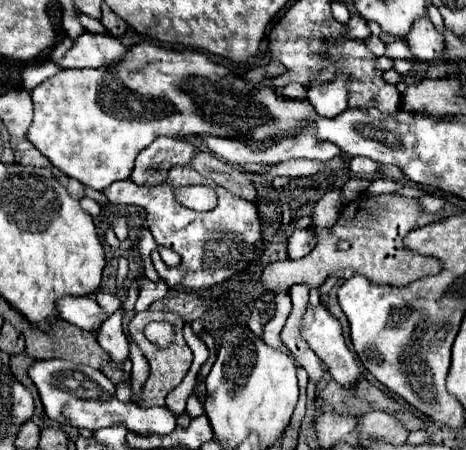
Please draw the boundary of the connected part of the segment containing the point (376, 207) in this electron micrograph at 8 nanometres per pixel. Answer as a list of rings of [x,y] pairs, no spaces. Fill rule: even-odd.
[[[393,194],[365,198],[361,196],[359,200],[347,204],[341,210],[333,230],[319,230],[317,234],[319,242],[311,254],[307,254],[301,260],[269,264],[263,270],[259,282],[271,296],[275,296],[281,288],[289,288],[297,282],[305,282],[309,286],[323,284],[335,272],[341,272],[343,280],[347,280],[353,274],[363,274],[375,284],[407,286],[413,280],[419,280],[441,270],[441,264],[435,258],[425,258],[403,248],[403,238],[417,228],[417,220],[421,214],[423,212],[415,198],[403,198]],[[339,240],[347,240],[351,244],[349,250],[339,250],[337,248]]]

